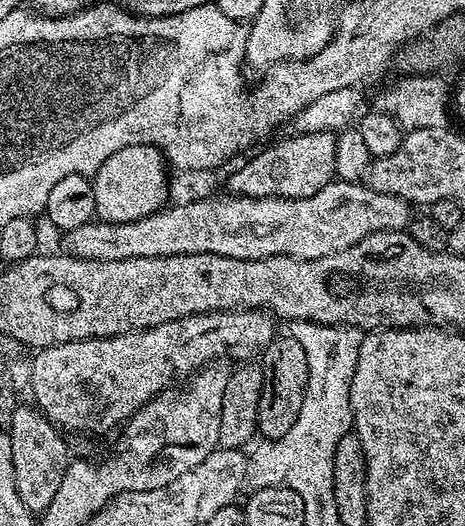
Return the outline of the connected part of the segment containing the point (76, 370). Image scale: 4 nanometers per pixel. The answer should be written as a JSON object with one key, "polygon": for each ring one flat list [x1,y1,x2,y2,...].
{"polygon":[[238,310,236,312,204,312,198,316,188,316,172,320,166,324,160,324,154,328,142,328,140,332,128,332,122,336,107,336,103,340,76,340,75,342,63,342,50,348,43,348,32,353,31,374,29,375,28,387,33,388,33,396,36,407,40,408,44,415,56,425,58,429,66,430,70,428,73,432,105,432,108,428,124,425,133,413,138,412,148,400,157,396,160,392,165,391,166,387,174,383,176,376,185,376,189,378,194,375,206,362,213,362,216,356,234,356,234,361,249,362,254,359,269,343,275,339,273,332,274,317,264,310]]}

